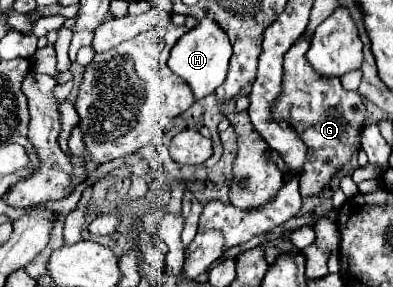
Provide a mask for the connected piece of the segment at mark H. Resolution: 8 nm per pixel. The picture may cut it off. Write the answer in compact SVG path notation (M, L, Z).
M202 18L196 22L194 28L190 28L172 48L168 66L172 72L176 72L184 82L190 84L196 100L212 94L220 84L226 80L228 60L232 56L232 44L230 38L224 34L224 30L218 26L218 22L212 22L210 18Z

